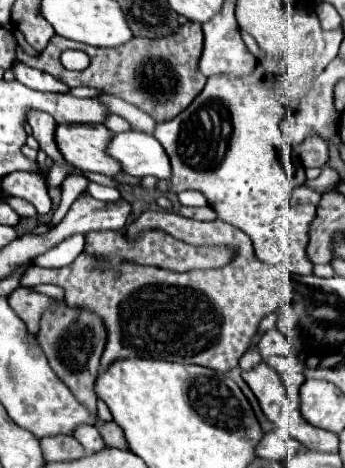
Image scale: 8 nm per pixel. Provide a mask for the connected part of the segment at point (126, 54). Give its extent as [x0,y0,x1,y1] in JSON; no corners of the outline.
[18,21,206,121]

